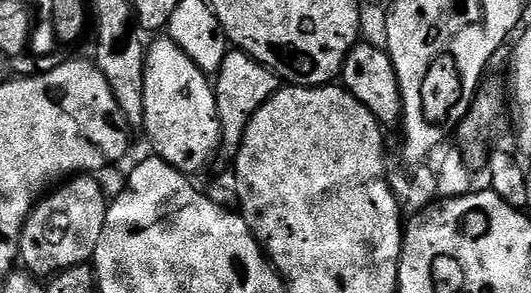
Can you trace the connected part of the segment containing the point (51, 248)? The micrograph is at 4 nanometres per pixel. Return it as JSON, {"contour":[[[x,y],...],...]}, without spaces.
{"contour":[[[75,176],[62,183],[39,199],[35,209],[23,225],[23,235],[19,237],[19,258],[22,265],[36,276],[54,276],[60,270],[68,270],[74,266],[90,263],[95,256],[95,249],[101,240],[101,232],[105,228],[105,216],[109,198],[103,195],[103,186],[95,176]]]}

